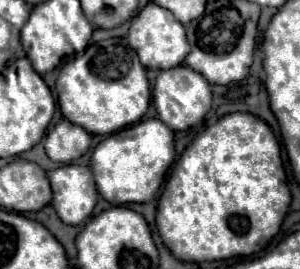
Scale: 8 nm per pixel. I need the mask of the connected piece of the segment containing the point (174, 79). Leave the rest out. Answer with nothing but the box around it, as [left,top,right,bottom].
[152,66,212,130]

